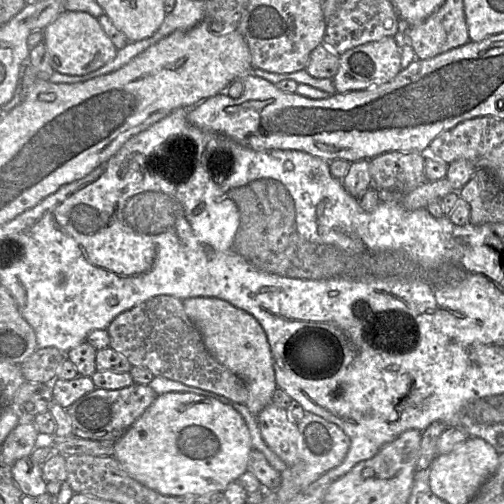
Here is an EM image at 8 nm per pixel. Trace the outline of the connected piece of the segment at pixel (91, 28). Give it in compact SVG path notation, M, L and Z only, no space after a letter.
M64 10L44 29L44 43L52 69L61 74L85 75L110 62L117 53L97 18L81 11Z

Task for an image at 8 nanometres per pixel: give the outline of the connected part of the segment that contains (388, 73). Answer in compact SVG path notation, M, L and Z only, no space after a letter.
M384 37L354 47L339 55L339 68L332 78L336 93L364 90L392 80L401 68L400 47L393 37Z

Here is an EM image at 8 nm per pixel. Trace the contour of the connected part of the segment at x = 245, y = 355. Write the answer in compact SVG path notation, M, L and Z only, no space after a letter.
M194 297L183 300L183 304L187 316L200 332L209 353L245 382L248 387L248 399L245 404L250 412L257 416L272 403L272 396L277 388L271 348L262 326L251 314L222 299Z

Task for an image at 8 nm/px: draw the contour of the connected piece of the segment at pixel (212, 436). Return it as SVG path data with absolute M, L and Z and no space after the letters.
M168 392L158 395L145 412L114 442L114 455L122 468L144 486L165 496L205 495L210 492L224 492L227 486L247 471L249 454L252 451L252 441L249 429L243 416L233 407L220 401L190 392Z

